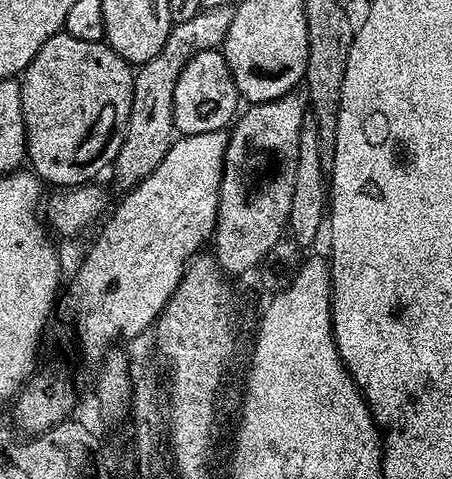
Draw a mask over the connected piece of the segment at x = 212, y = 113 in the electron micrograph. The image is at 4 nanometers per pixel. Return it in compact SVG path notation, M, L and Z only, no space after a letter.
M223 51L199 52L189 58L178 74L178 82L174 82L172 127L180 136L224 132L235 121L241 104Z

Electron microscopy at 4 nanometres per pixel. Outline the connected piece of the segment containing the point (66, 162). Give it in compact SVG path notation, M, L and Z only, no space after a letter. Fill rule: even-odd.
M61 30L34 54L30 66L19 77L22 90L22 118L26 130L27 163L45 185L75 186L97 179L100 171L115 161L124 141L132 105L133 65L101 41L83 41Z

